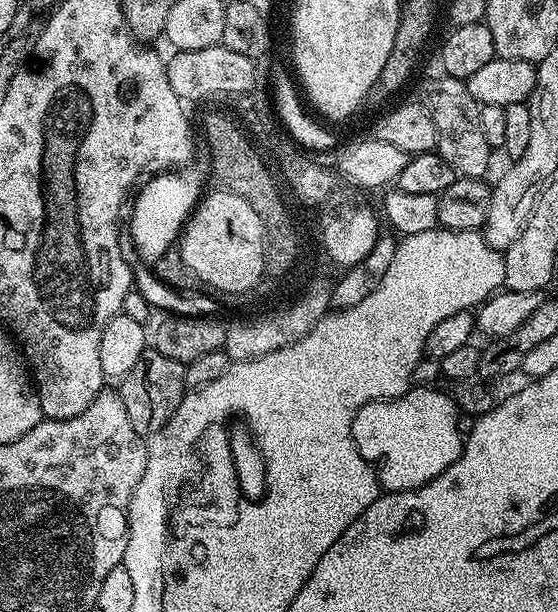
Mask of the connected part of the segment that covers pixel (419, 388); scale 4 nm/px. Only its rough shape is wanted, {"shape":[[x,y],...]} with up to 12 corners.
{"shape":[[417,385],[351,422],[389,493],[461,454],[452,396]]}

